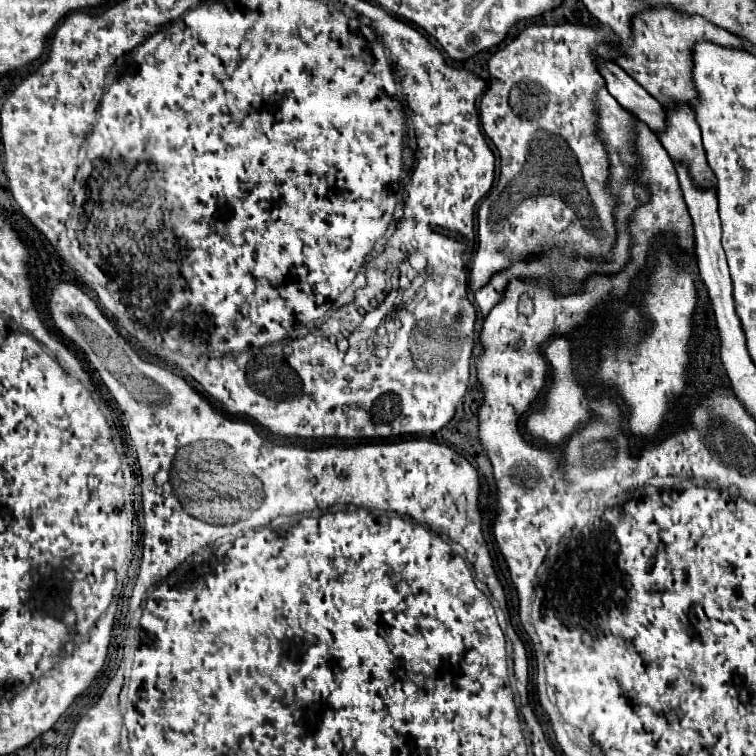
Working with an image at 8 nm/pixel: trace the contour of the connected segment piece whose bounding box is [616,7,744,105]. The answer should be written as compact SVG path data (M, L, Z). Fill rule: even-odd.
M652 9L636 15L632 25L632 41L622 47L622 57L616 63L630 73L658 101L692 101L692 41L712 41L714 45L744 49L736 35L718 29L702 17L690 17L676 9Z

